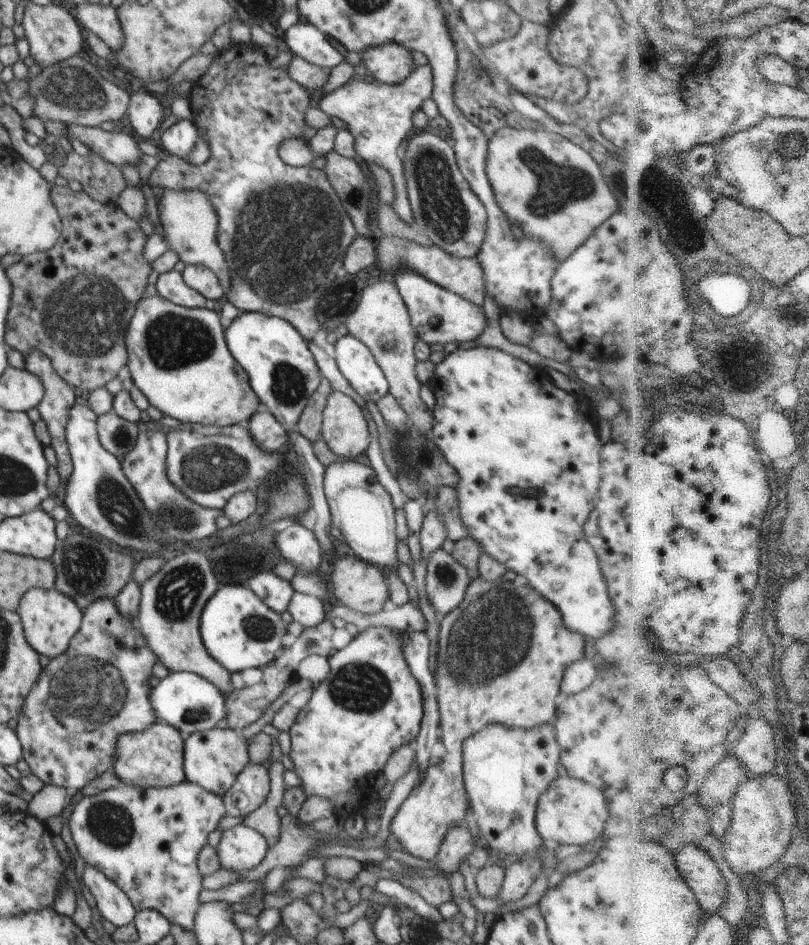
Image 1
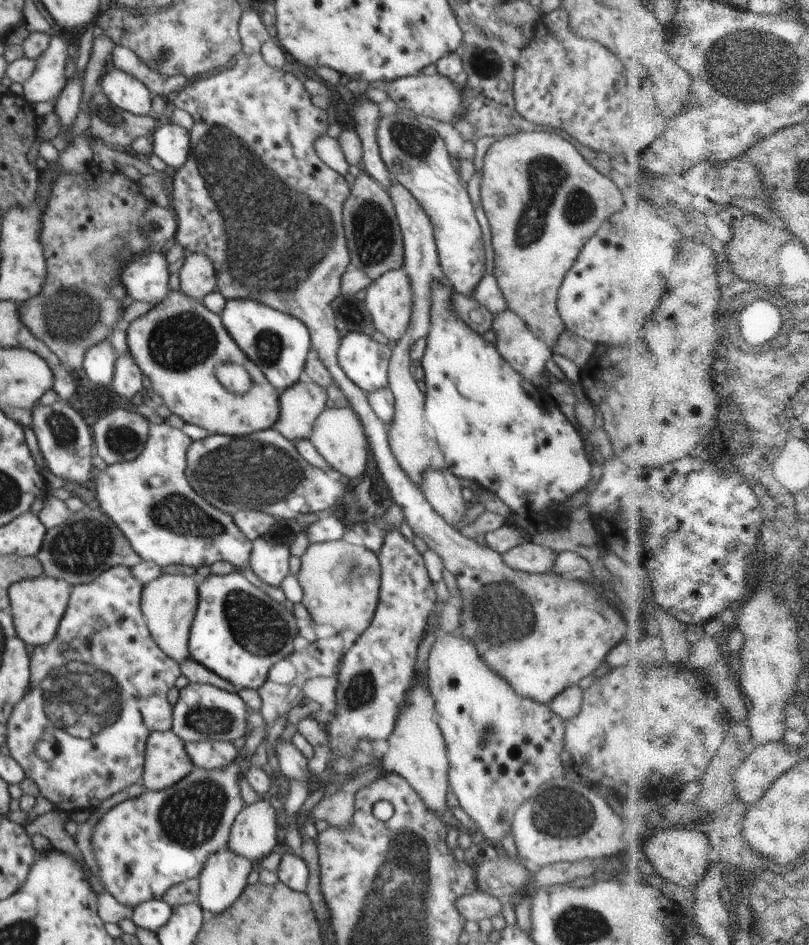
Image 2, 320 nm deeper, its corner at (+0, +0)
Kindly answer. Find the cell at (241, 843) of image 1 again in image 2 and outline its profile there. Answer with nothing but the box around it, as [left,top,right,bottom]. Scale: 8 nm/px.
[228,798,280,862]

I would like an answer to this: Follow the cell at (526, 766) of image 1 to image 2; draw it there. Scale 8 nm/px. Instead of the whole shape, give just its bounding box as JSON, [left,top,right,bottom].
[428,628,564,843]

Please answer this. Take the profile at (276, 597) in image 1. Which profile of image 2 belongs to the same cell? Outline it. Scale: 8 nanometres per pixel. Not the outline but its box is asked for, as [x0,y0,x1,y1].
[250,538,289,588]

